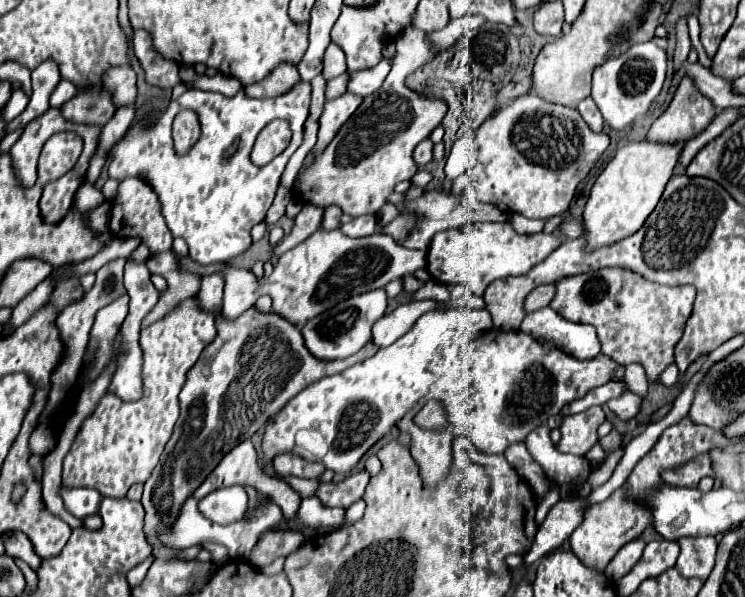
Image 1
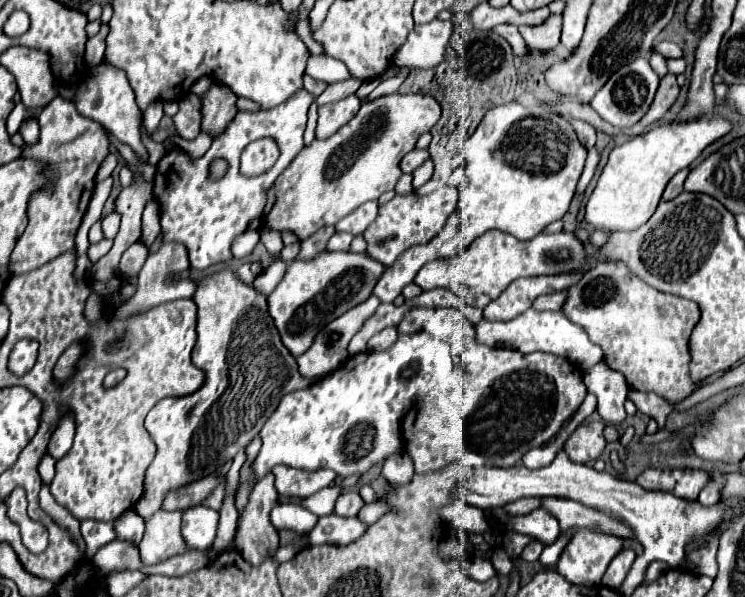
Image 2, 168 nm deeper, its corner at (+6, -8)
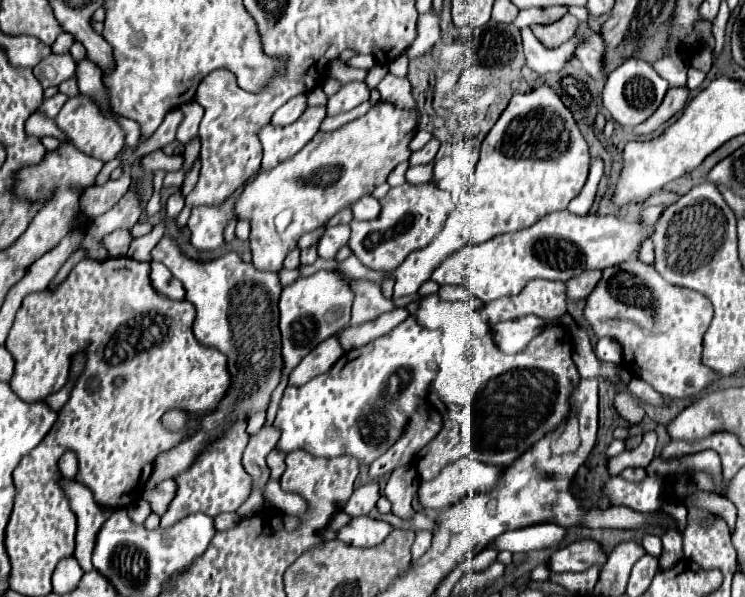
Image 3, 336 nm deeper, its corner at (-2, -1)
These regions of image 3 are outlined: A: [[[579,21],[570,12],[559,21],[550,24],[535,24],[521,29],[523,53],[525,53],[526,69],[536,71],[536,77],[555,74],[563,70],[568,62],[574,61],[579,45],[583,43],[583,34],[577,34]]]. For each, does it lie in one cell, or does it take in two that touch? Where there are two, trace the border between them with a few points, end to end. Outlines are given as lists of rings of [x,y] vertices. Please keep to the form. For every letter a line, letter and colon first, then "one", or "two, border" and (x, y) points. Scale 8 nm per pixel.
A: two, border (530, 27), (533, 34), (547, 47), (555, 47), (574, 33), (576, 34)

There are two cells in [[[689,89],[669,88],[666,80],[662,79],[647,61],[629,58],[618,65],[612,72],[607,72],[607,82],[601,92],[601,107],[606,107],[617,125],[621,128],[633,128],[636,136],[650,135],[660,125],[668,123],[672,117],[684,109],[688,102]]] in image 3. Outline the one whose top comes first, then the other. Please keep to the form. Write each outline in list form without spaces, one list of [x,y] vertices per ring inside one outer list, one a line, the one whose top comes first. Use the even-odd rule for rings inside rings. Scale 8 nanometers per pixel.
[[[629,58],[625,59],[612,72],[607,72],[607,82],[601,92],[601,107],[602,109],[606,107],[610,111],[607,115],[613,117],[617,125],[628,130],[640,126],[640,123],[651,118],[656,109],[660,108],[668,91],[668,83],[654,71],[651,63]]]
[[[687,87],[669,88],[660,108],[656,109],[655,114],[651,118],[646,119],[644,123],[640,123],[640,126],[633,127],[633,133],[636,136],[646,136],[654,133],[660,125],[668,123],[672,117],[684,109],[688,102],[688,96],[689,89]]]

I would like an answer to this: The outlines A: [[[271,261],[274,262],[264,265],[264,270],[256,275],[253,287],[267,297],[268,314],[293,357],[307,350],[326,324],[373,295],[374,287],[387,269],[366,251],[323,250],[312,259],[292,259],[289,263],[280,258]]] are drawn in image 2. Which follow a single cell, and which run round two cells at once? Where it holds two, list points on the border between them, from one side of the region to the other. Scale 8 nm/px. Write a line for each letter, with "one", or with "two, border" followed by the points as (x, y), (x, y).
A: two, border (287, 263), (279, 282), (266, 296)

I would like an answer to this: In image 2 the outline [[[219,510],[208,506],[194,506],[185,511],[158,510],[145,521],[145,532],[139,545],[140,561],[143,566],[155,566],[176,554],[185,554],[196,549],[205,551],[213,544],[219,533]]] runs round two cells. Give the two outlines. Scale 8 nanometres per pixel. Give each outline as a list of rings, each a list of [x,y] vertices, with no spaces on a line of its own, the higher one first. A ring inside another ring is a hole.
[[[194,506],[183,511],[181,532],[189,549],[205,551],[219,533],[219,510],[208,506]]]
[[[158,510],[145,521],[145,532],[139,545],[143,566],[155,566],[176,554],[190,551],[181,532],[181,510]]]

